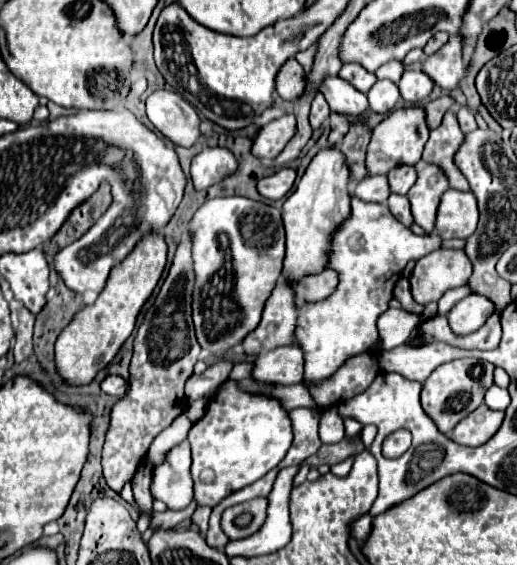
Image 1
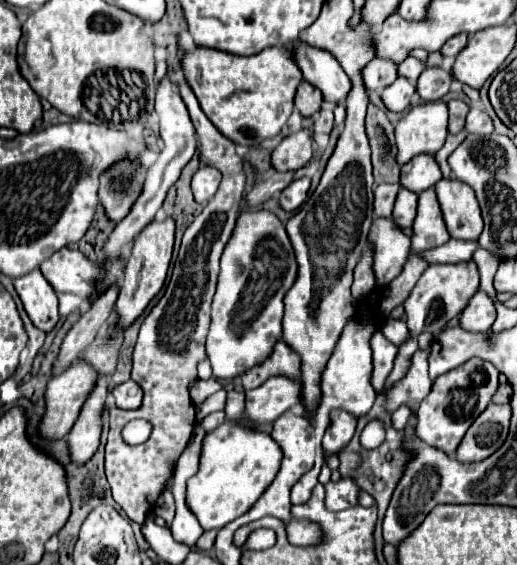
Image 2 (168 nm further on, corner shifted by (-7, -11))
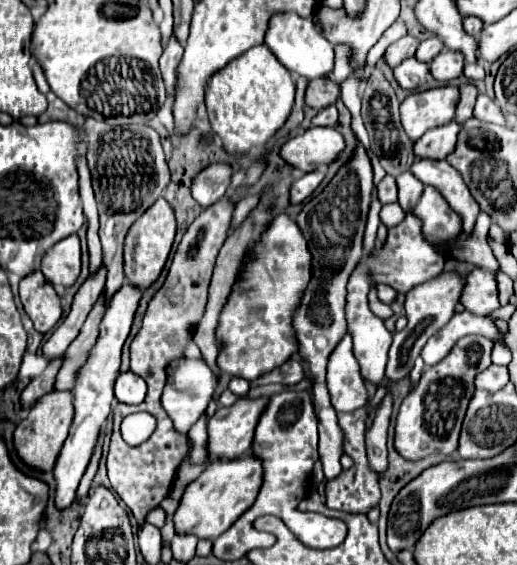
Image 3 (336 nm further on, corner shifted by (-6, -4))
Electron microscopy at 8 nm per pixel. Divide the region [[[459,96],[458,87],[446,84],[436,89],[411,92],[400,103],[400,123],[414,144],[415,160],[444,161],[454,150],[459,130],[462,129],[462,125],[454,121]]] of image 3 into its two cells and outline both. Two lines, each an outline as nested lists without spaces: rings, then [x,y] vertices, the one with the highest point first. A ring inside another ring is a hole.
[[[446,84],[436,89],[411,92],[400,103],[400,123],[415,144],[425,132],[454,121],[459,102],[458,87]]]
[[[455,121],[429,130],[413,146],[415,160],[444,161],[456,145],[462,125]]]

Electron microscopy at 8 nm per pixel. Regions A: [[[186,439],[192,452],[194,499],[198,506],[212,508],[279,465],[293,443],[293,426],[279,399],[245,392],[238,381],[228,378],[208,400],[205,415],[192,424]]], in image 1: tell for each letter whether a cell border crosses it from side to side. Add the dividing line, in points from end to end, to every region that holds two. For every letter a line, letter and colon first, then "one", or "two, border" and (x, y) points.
A: one

